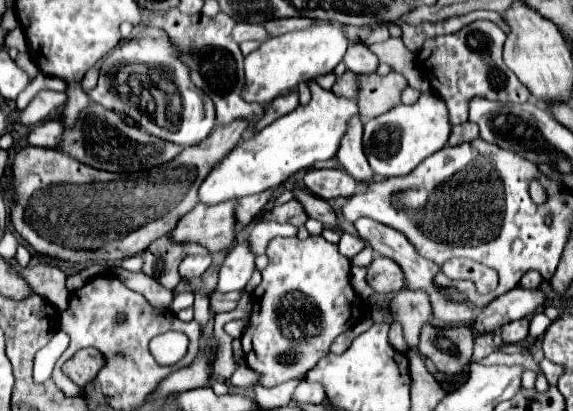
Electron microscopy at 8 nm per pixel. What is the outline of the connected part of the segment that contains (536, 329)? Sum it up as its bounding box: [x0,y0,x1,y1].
[529,311,551,339]

